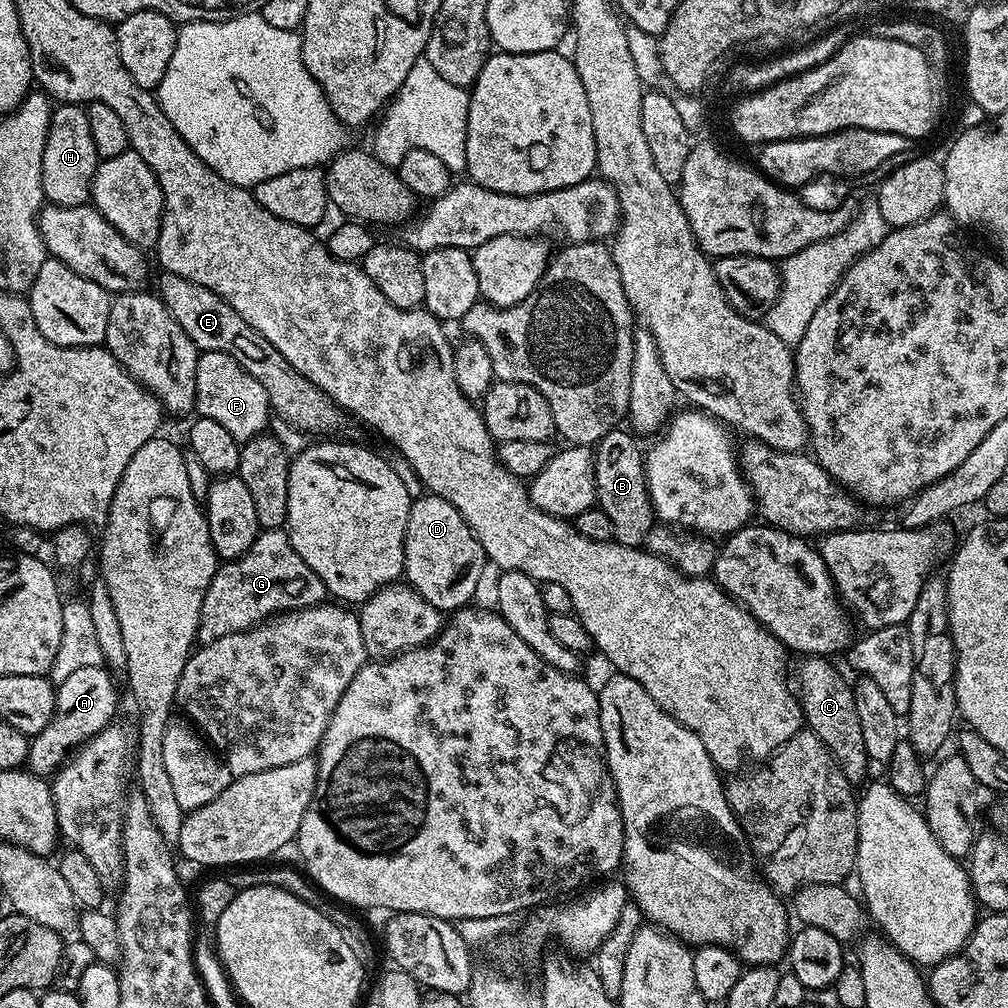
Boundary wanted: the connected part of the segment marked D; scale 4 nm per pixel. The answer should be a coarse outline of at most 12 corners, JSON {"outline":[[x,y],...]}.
{"outline":[[413,499],[404,576],[430,606],[471,605],[486,557],[450,502]]}

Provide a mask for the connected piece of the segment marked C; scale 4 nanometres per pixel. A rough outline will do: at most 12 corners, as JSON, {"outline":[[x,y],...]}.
{"outline":[[831,659],[794,672],[804,724],[854,786],[870,761],[853,685]]}

